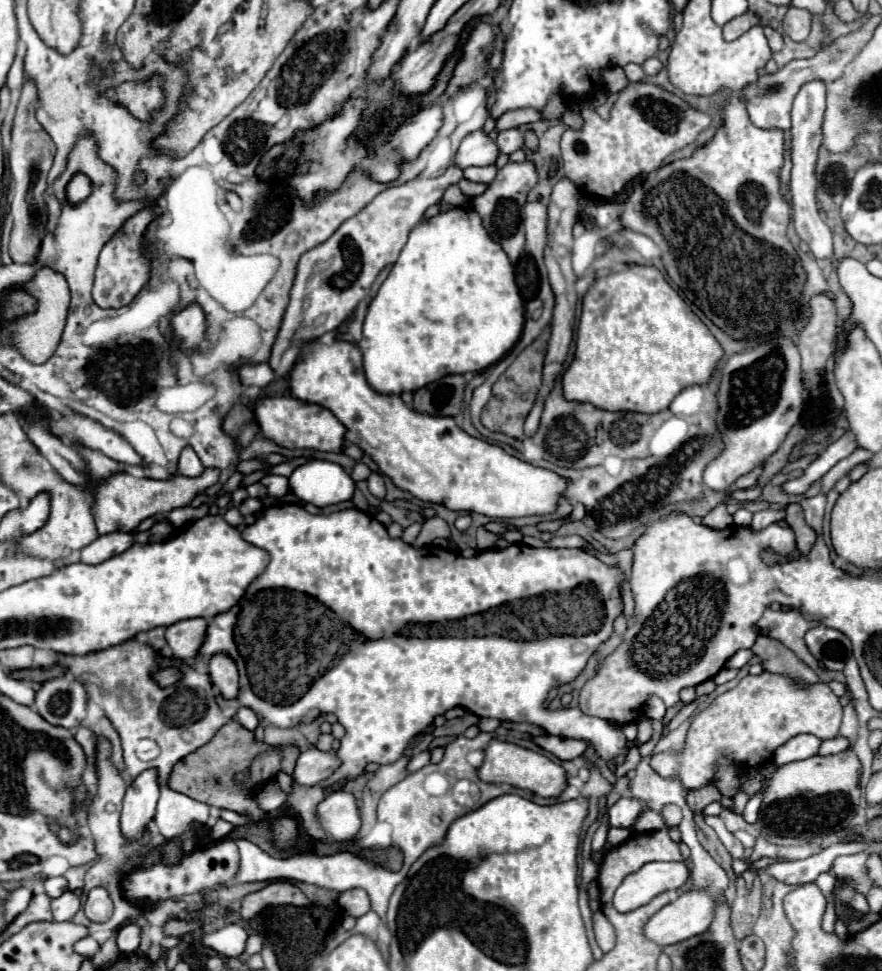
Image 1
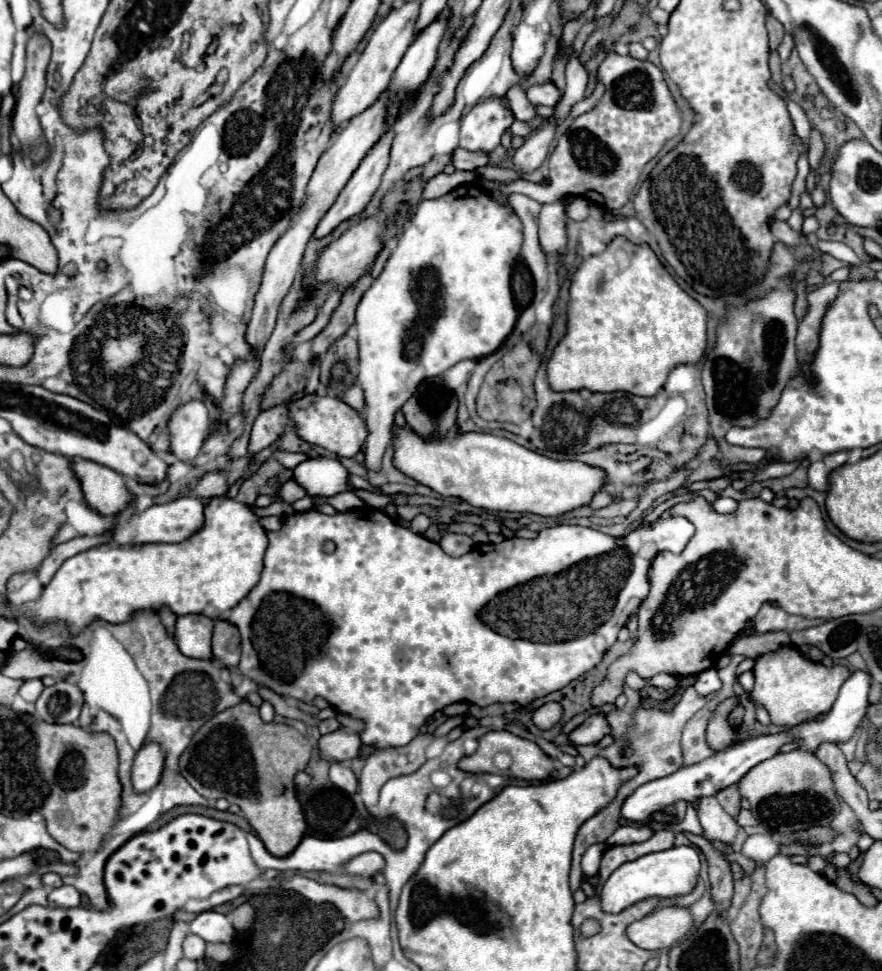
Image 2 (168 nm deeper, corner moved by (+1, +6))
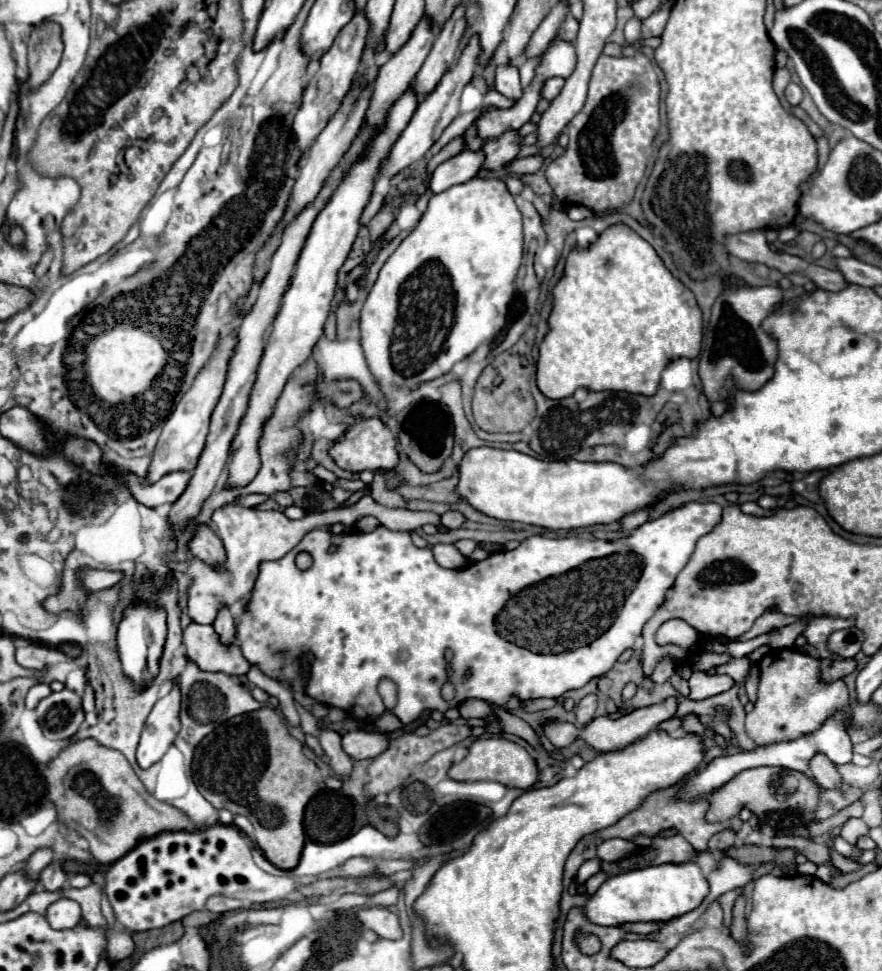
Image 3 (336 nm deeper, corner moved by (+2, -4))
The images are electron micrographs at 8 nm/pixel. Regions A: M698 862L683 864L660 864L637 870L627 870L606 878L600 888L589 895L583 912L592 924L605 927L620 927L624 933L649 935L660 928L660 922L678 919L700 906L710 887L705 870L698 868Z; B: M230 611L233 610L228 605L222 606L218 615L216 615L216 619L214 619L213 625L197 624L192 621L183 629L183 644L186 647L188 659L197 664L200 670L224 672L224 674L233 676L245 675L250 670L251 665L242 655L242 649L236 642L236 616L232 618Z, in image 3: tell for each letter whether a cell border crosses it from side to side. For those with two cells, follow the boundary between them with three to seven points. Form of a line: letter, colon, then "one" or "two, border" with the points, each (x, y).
A: two, border (659, 922), (627, 921), (620, 926)
B: two, border (213, 625), (216, 635), (221, 641), (225, 644), (235, 642)

